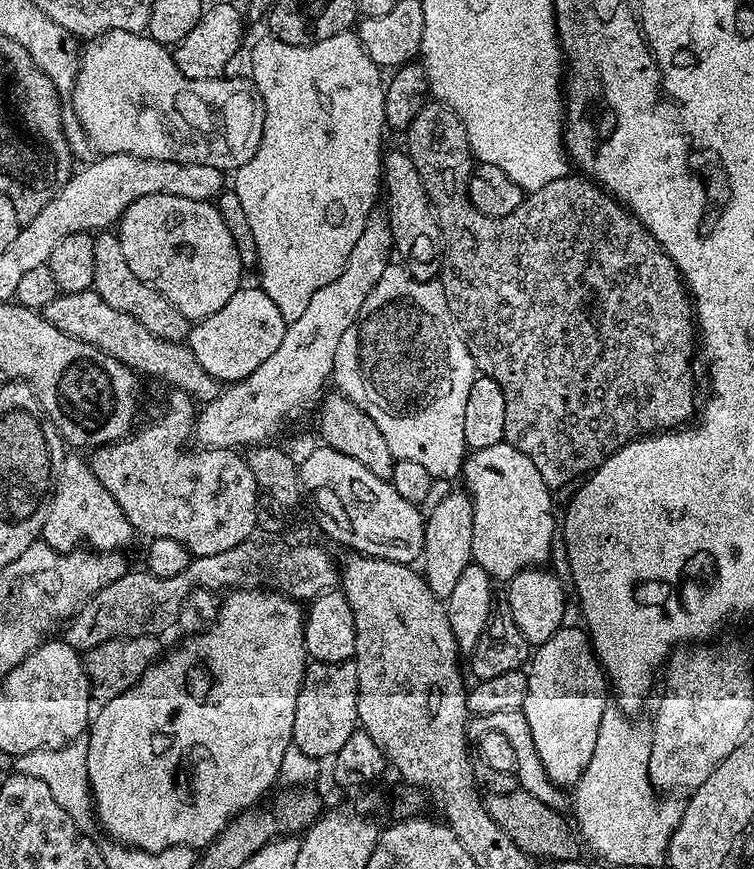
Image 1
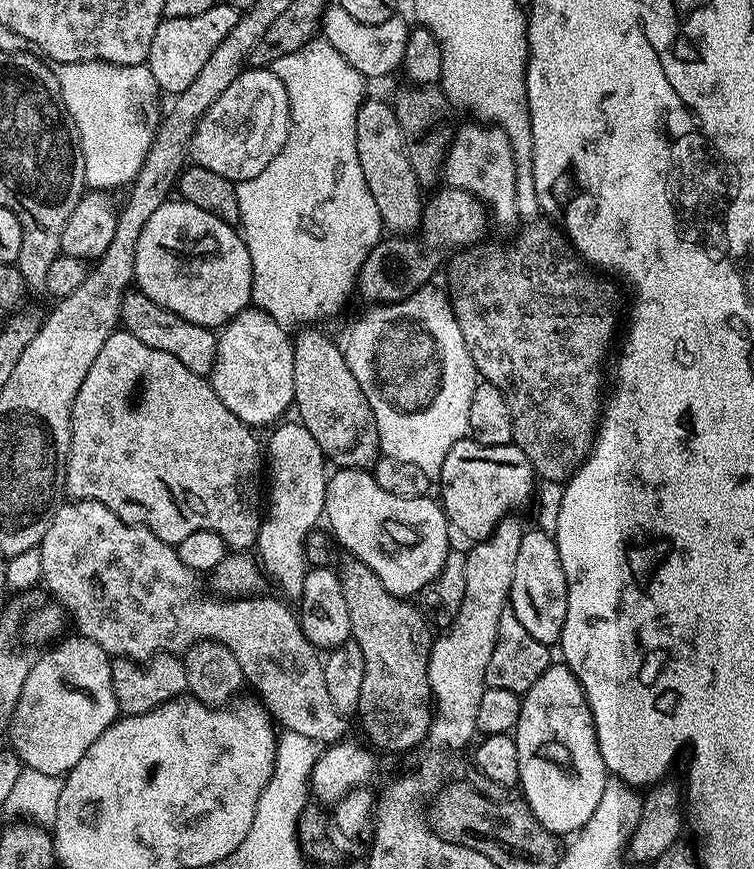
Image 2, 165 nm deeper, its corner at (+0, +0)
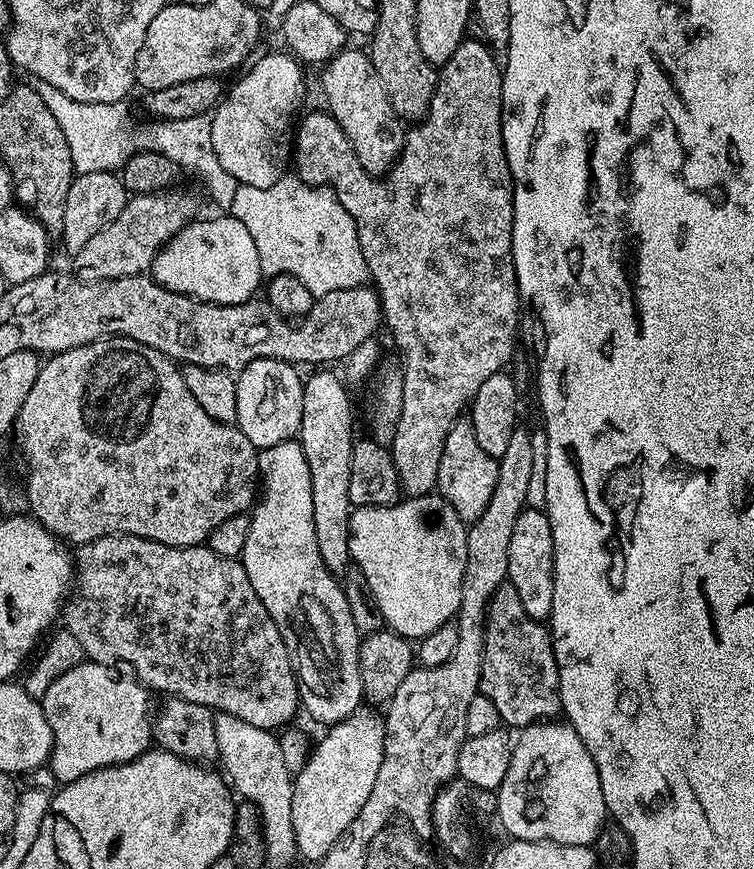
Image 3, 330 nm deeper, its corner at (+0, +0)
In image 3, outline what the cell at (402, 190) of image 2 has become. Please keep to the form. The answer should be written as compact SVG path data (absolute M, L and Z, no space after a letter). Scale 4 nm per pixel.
M352 50L343 52L337 53L327 61L326 67L323 69L323 71L325 70L324 90L328 94L329 106L327 105L327 107L330 109L330 115L340 124L340 129L344 131L348 141L352 143L352 149L358 162L367 170L369 176L380 178L384 176L383 172L385 174L391 173L396 167L404 150L406 128L400 117L396 115L395 110L392 109L390 98L382 86L382 78L378 78L371 59L365 53L363 56L362 53Z

